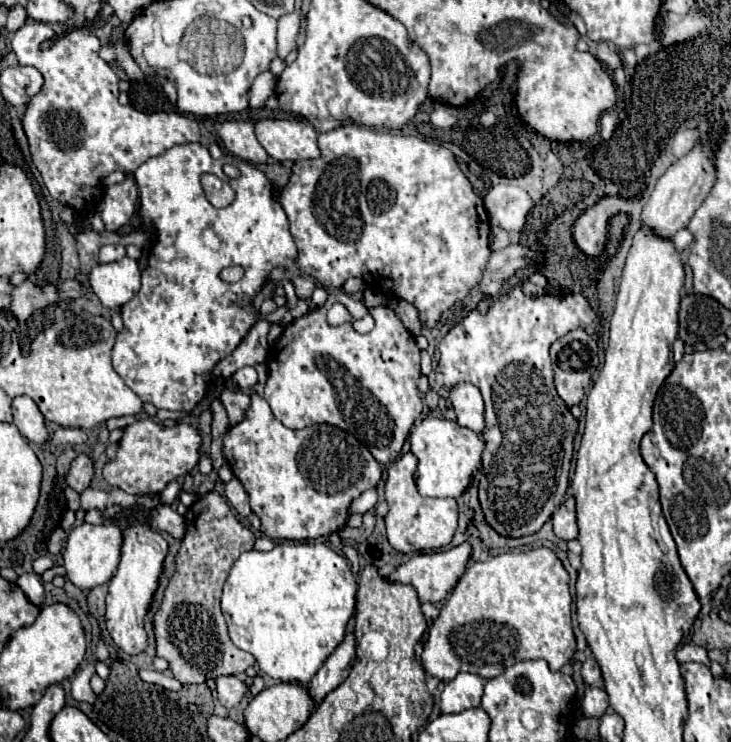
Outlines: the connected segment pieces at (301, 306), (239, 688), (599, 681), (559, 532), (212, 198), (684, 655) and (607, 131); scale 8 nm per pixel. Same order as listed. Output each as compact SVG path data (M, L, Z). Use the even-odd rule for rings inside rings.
M299 300L297 302L297 306L289 312L289 314L285 314L285 318L283 318L283 324L289 324L291 320L295 320L295 318L299 318L299 316L303 316L305 312L309 312L309 302L305 302L305 300Z
M221 676L217 678L217 698L225 708L233 708L241 702L241 698L249 692L247 684L237 676Z
M589 656L589 658L583 662L581 676L583 676L583 680L585 680L589 686L603 688L603 676L601 676L601 668L599 668L599 664L595 662L595 658L593 658L593 656Z
M567 498L555 512L553 512L553 532L563 540L577 538L577 518L575 518L575 500Z
M203 176L201 178L201 184L203 184L203 190L205 190L205 196L207 200L213 204L213 206L229 206L235 198L235 192L229 184L225 184L223 180L219 180L217 176Z
M685 644L677 650L677 660L681 664L685 662L701 662L701 664L707 664L709 658L707 658L707 650L697 646L697 644Z
M605 112L605 114L601 116L601 138L603 138L603 140L609 140L617 124L619 124L617 112Z

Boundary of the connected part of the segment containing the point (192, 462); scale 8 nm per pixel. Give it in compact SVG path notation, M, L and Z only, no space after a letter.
M139 420L125 428L117 458L103 468L103 478L129 494L159 494L171 480L189 474L197 466L199 446L199 432L185 422L163 428L153 420Z

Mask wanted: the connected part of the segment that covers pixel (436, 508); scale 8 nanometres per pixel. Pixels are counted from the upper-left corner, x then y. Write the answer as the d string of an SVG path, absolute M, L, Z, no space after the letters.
M413 452L403 454L391 462L385 482L385 500L389 502L389 512L385 516L387 540L397 552L415 550L437 550L447 546L457 530L457 502L453 498L427 498L417 492L415 470L417 458Z

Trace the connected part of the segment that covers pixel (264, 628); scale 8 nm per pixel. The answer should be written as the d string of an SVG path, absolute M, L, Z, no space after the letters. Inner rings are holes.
M283 542L269 552L249 550L233 564L223 586L221 608L227 616L233 644L255 656L261 672L281 682L309 684L329 654L345 638L347 624L355 614L357 582L347 560L327 544Z

